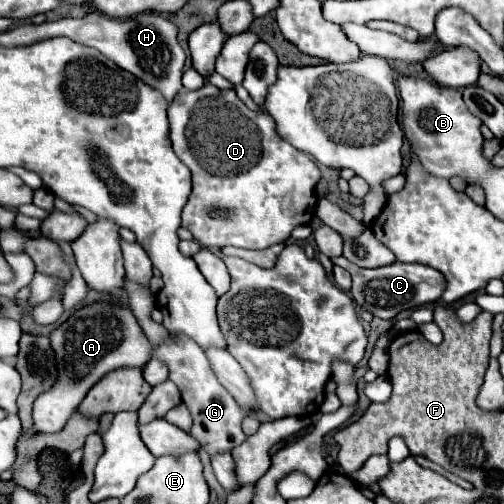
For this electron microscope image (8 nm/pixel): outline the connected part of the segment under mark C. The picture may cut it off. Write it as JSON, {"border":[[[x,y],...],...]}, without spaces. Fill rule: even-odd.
{"border":[[[343,256],[333,260],[339,266],[345,266],[349,270],[349,274],[353,276],[353,300],[361,310],[371,312],[377,318],[395,318],[401,310],[409,310],[409,308],[417,308],[423,304],[431,304],[437,302],[441,298],[441,292],[445,288],[445,278],[441,272],[423,266],[423,264],[401,264],[401,262],[393,262],[389,266],[381,266],[381,268],[361,268],[349,260],[345,260]]]}

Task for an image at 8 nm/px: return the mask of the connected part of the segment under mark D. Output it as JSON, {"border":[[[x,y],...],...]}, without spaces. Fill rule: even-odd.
{"border":[[[205,82],[199,90],[181,90],[175,100],[171,102],[169,110],[167,110],[167,118],[169,118],[169,138],[171,138],[171,144],[173,144],[173,152],[177,154],[177,158],[187,164],[187,168],[191,170],[191,176],[193,176],[193,192],[183,208],[183,214],[181,214],[181,226],[187,228],[195,240],[201,244],[201,246],[207,246],[207,248],[223,248],[223,246],[237,246],[237,248],[249,248],[249,250],[263,250],[263,248],[269,248],[273,244],[279,244],[279,242],[285,242],[291,234],[291,230],[295,226],[301,226],[301,224],[309,224],[315,216],[315,206],[317,206],[317,196],[315,196],[315,184],[319,182],[321,178],[321,172],[317,168],[317,164],[301,150],[293,148],[291,144],[287,144],[285,140],[281,140],[281,136],[277,134],[277,124],[275,120],[265,114],[265,112],[251,112],[235,94],[235,90],[219,90],[215,88],[213,84]]]}

